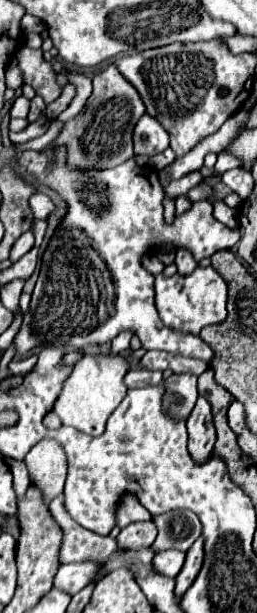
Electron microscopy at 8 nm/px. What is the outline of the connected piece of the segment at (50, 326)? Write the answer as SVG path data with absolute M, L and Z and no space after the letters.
M59 147L55 151L23 151L17 153L19 165L31 171L41 183L59 191L69 203L69 213L63 219L61 227L49 241L49 247L43 255L41 273L33 291L29 313L33 313L33 347L39 343L47 343L51 335L51 345L65 347L65 343L73 349L83 349L87 345L109 343L117 333L131 329L143 343L145 349L169 351L193 359L201 359L209 363L213 359L213 351L201 337L191 333L179 333L167 329L155 309L153 295L153 275L145 271L141 265L141 257L153 251L159 245L173 243L177 247L189 247L195 261L211 257L217 251L231 249L239 241L239 231L229 229L213 217L213 205L209 201L197 201L193 207L175 217L173 225L165 225L163 219L163 187L157 179L157 171L151 167L139 167L135 157L125 161L115 169L103 171L71 171L65 163L65 149Z

